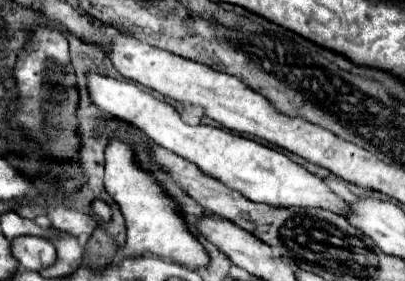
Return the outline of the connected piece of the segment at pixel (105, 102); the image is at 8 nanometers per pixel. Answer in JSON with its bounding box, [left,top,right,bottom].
[87,73,349,217]

